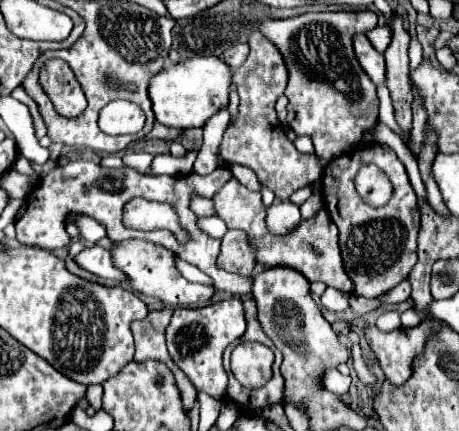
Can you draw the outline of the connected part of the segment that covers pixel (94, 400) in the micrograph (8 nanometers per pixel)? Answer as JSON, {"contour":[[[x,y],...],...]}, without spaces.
{"contour":[[[88,385],[86,390],[86,399],[89,405],[98,411],[102,407],[103,388],[101,385]]]}

